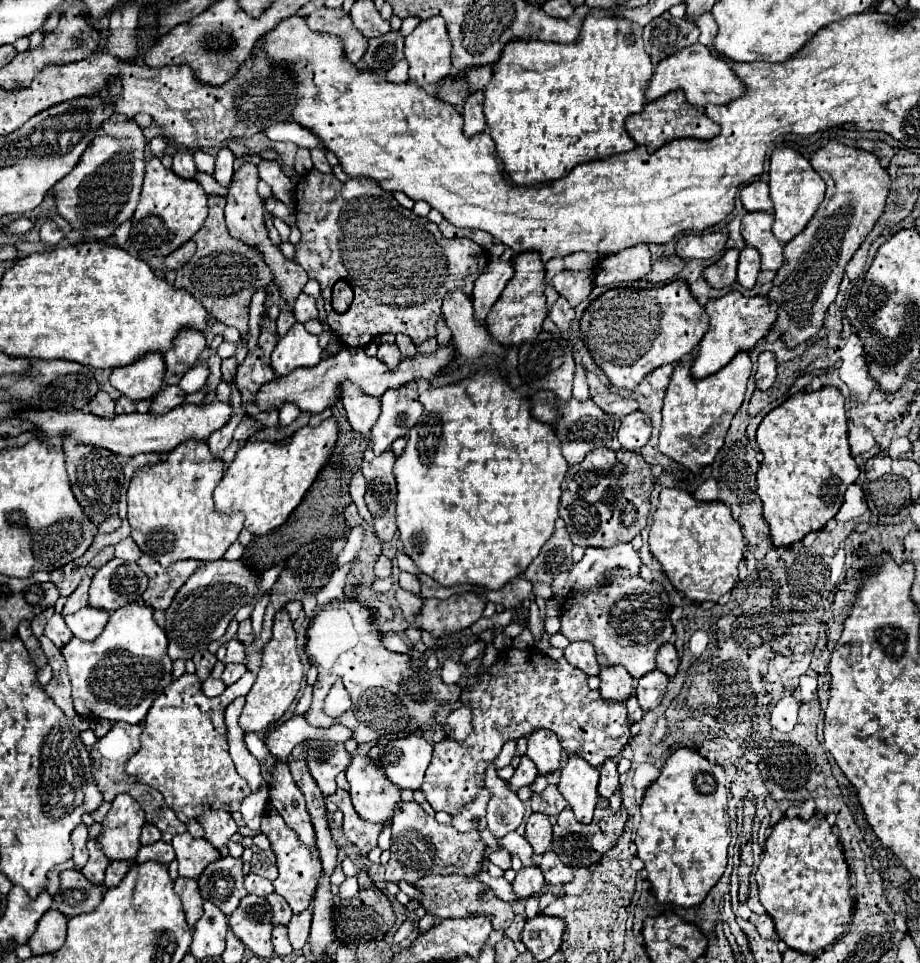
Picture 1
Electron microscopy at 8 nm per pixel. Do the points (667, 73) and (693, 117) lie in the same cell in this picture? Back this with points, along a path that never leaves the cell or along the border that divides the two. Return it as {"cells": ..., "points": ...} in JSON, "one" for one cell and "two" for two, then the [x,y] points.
{"cells":"two","points":[[646,103],[657,100],[657,98],[661,98],[661,96],[665,96],[665,94],[673,90],[682,90],[689,104],[704,109]]}

